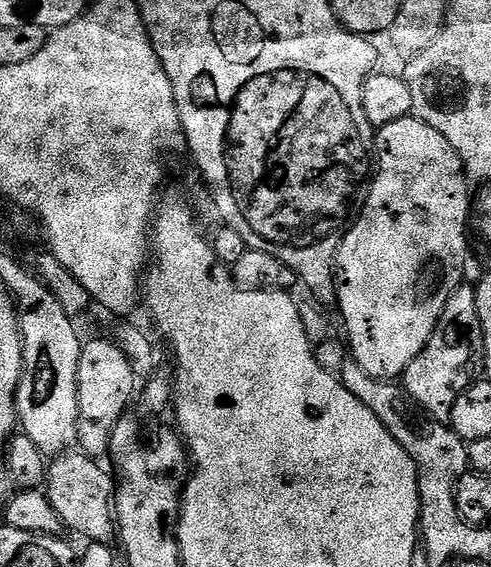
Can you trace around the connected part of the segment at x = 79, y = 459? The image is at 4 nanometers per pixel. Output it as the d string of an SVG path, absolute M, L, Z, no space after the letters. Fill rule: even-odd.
M70 451L61 454L48 466L47 469L47 496L51 507L55 507L59 519L65 525L66 530L78 533L81 537L86 537L86 542L96 543L98 545L109 545L110 542L118 536L115 524L115 481L111 476L110 470L101 466L100 460L88 457L87 454L80 451Z

